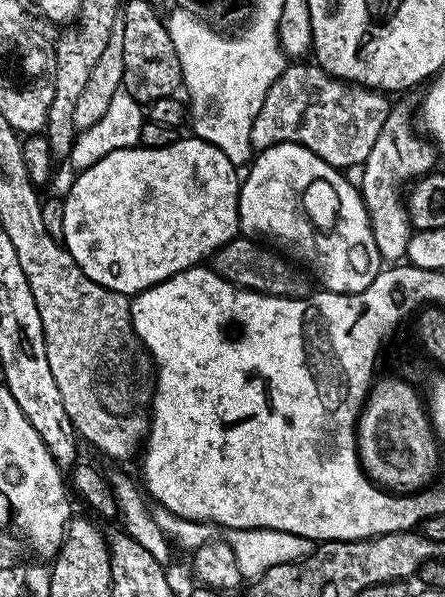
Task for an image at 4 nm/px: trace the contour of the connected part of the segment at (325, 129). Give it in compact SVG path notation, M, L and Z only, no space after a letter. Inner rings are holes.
M304 62L287 63L280 78L272 82L260 114L252 122L252 146L261 150L277 144L299 144L339 170L353 163L365 164L388 118L391 101L373 88L335 80L317 63L300 63Z

